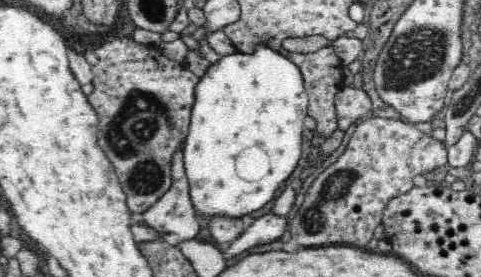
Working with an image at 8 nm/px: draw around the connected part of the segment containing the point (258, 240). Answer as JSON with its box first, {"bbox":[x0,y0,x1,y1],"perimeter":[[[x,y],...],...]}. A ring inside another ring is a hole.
{"bbox":[226,213,286,256],"perimeter":[[[272,213],[265,214],[257,219],[242,231],[242,234],[230,244],[230,248],[226,250],[226,256],[234,256],[242,250],[248,250],[250,246],[256,244],[266,244],[270,240],[276,240],[278,236],[282,236],[282,232],[286,228],[286,219],[272,215]]]}

